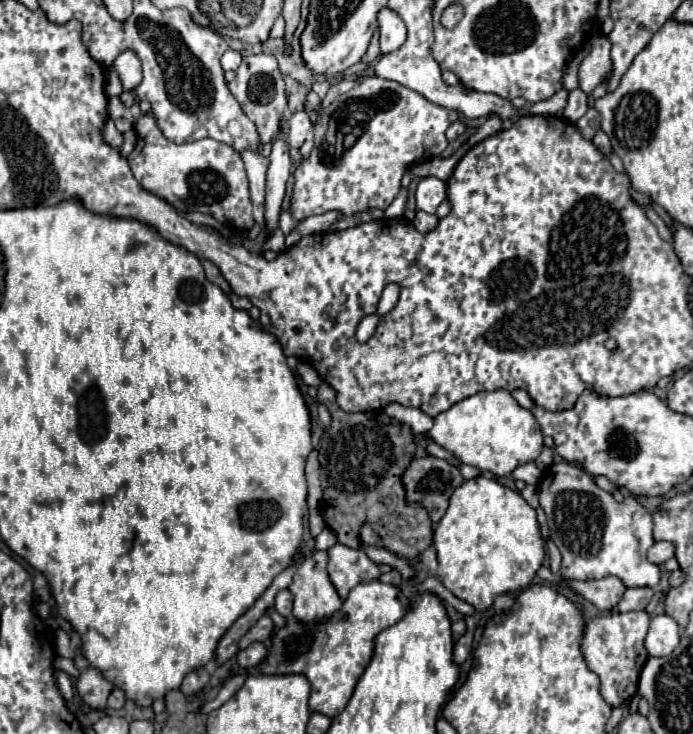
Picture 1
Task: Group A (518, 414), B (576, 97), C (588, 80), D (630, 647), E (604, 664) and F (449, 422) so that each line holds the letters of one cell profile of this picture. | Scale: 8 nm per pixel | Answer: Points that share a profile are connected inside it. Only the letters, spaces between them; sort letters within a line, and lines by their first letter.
A F
B
C
D E

